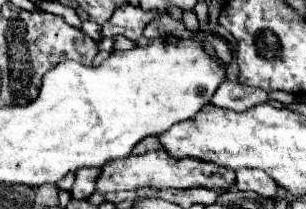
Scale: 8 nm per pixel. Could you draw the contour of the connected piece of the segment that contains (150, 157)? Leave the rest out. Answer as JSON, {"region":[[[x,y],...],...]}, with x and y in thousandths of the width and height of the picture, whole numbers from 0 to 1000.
{"region":[[[529,713],[516,722],[484,722],[471,742],[425,742],[399,770],[359,770],[333,799],[333,837],[314,866],[314,904],[333,923],[353,914],[438,914],[458,895],[490,895],[490,904],[621,904],[621,895],[667,895],[693,914],[745,914],[771,876],[771,828],[752,809],[725,809],[693,780],[641,770],[641,761],[588,761],[588,770],[556,770],[549,732]]]}

